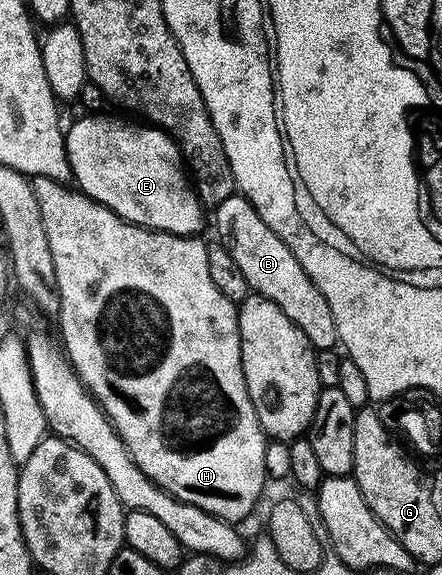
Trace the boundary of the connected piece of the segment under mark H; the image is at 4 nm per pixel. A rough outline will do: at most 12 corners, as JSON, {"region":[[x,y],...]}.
{"region":[[34,182],[59,341],[133,460],[227,522],[268,442],[196,236]]}

